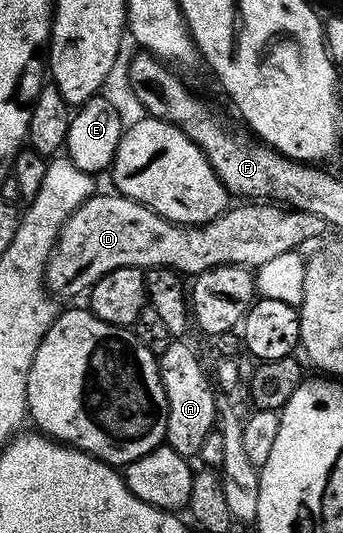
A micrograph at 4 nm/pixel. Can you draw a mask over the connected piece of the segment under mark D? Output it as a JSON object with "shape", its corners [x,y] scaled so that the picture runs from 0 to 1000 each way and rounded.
{"shape":[[[327,366],[262,368],[178,422],[178,435],[166,441],[166,454],[143,477],[143,490],[131,501],[131,538],[157,557],[257,550],[271,533],[289,529],[306,514],[353,501],[399,501],[414,507],[504,503],[531,514],[601,510],[653,495],[697,495],[729,507],[746,507],[767,492],[790,492],[805,478],[851,473],[880,463],[883,454],[953,432],[948,415],[924,403],[796,379],[703,379],[694,381],[703,383],[694,390],[671,388],[601,420],[571,424],[501,420],[458,398],[443,398],[426,383],[394,379],[376,368]]]}

